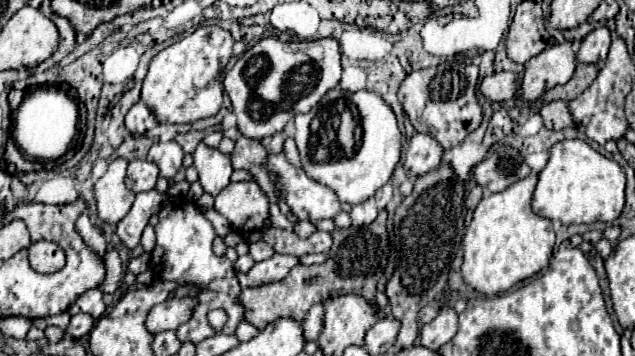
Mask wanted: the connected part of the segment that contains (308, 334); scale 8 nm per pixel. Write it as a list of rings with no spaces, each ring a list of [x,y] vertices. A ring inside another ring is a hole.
[[[314,304],[304,320],[304,338],[306,340],[316,340],[322,328],[322,316],[324,316],[324,304]]]

